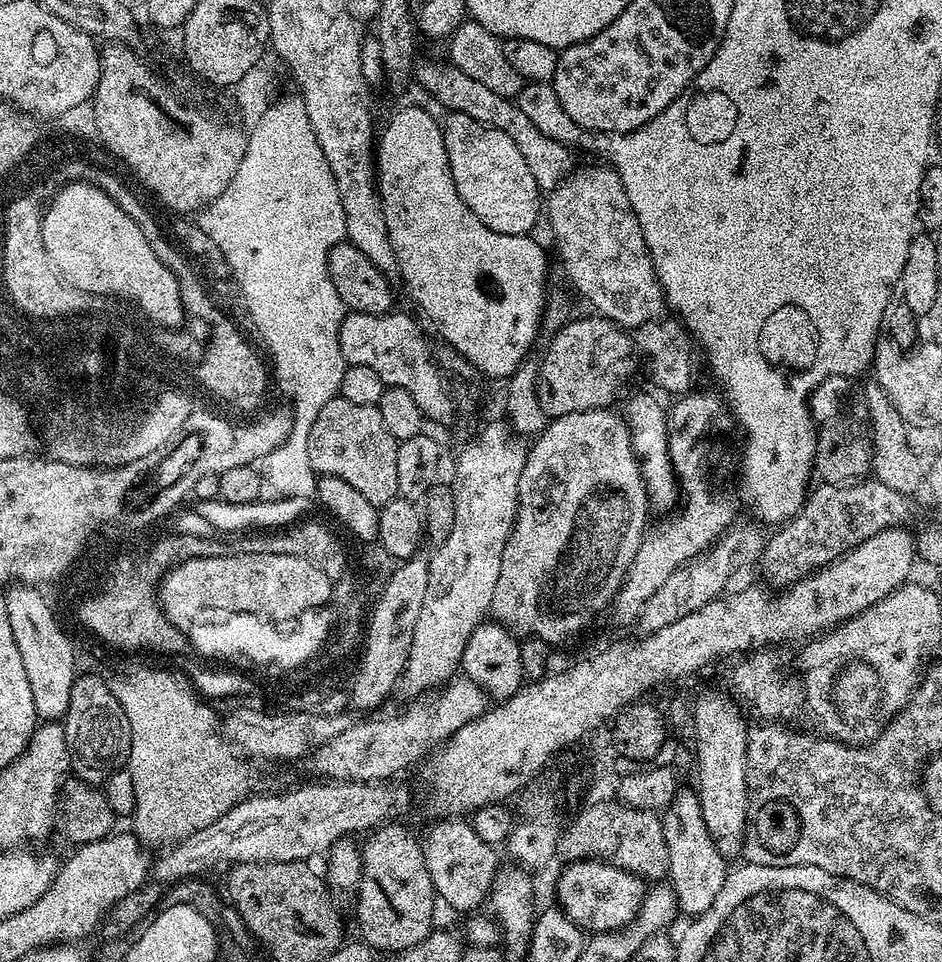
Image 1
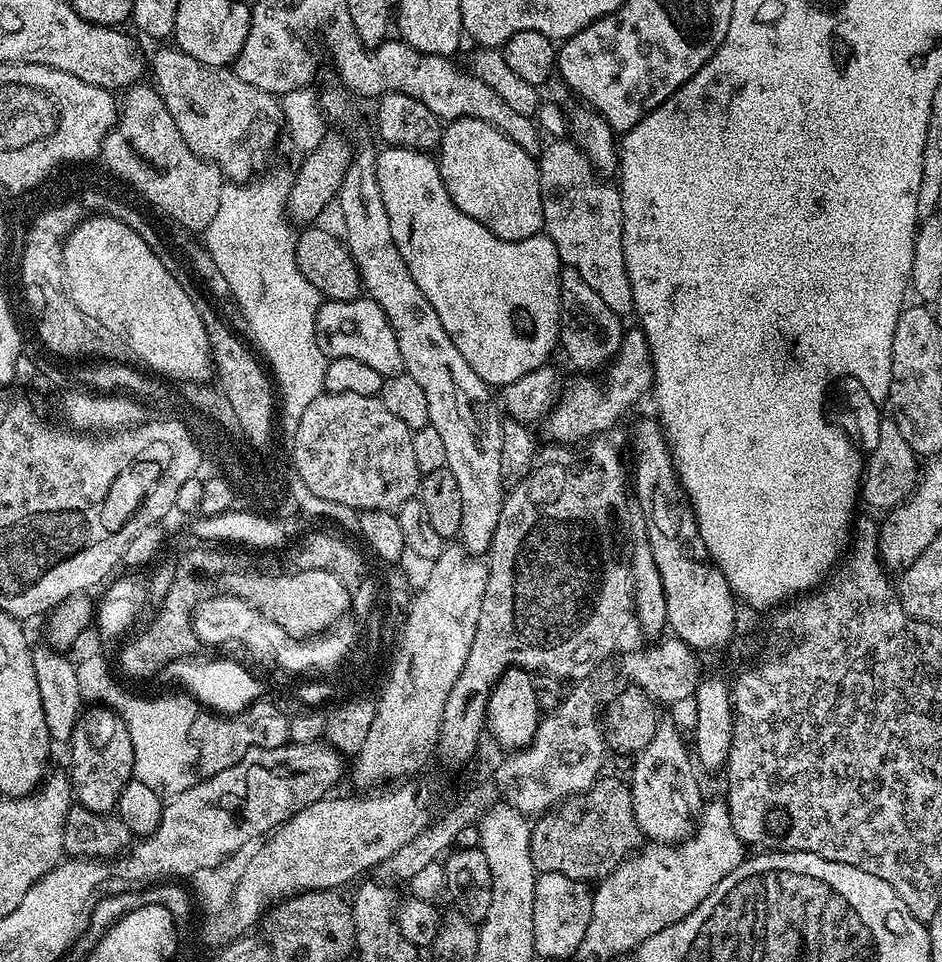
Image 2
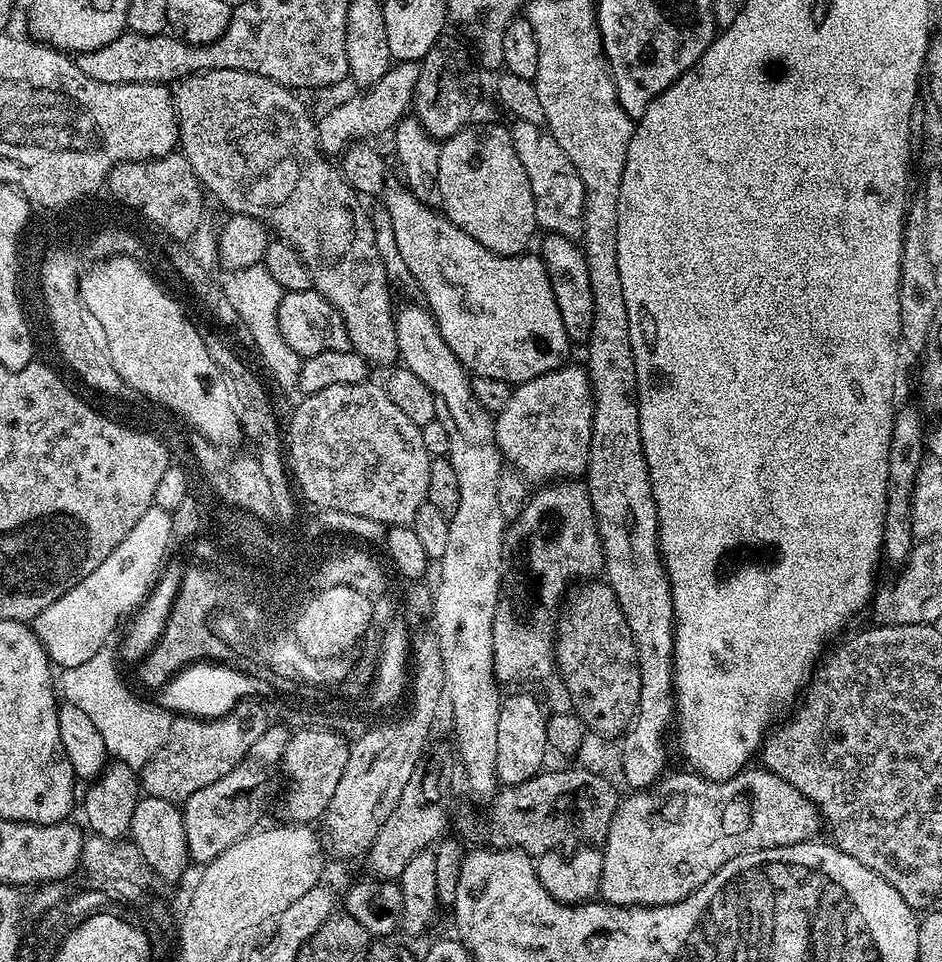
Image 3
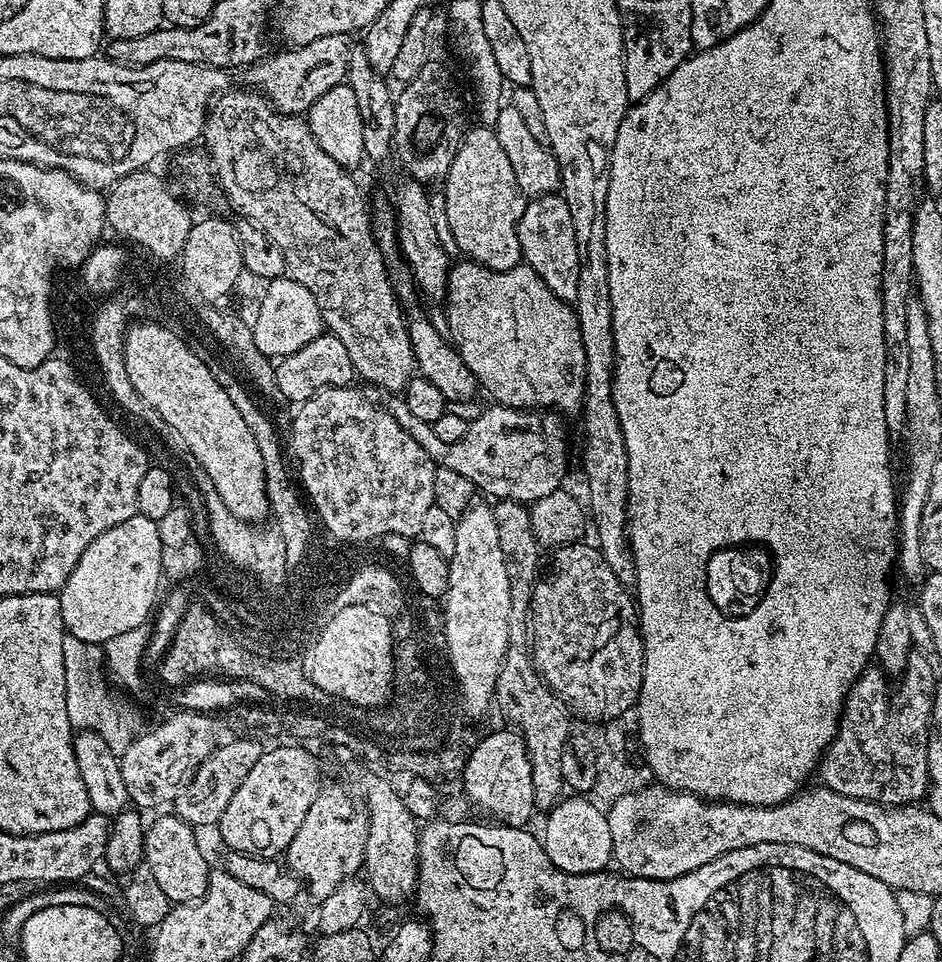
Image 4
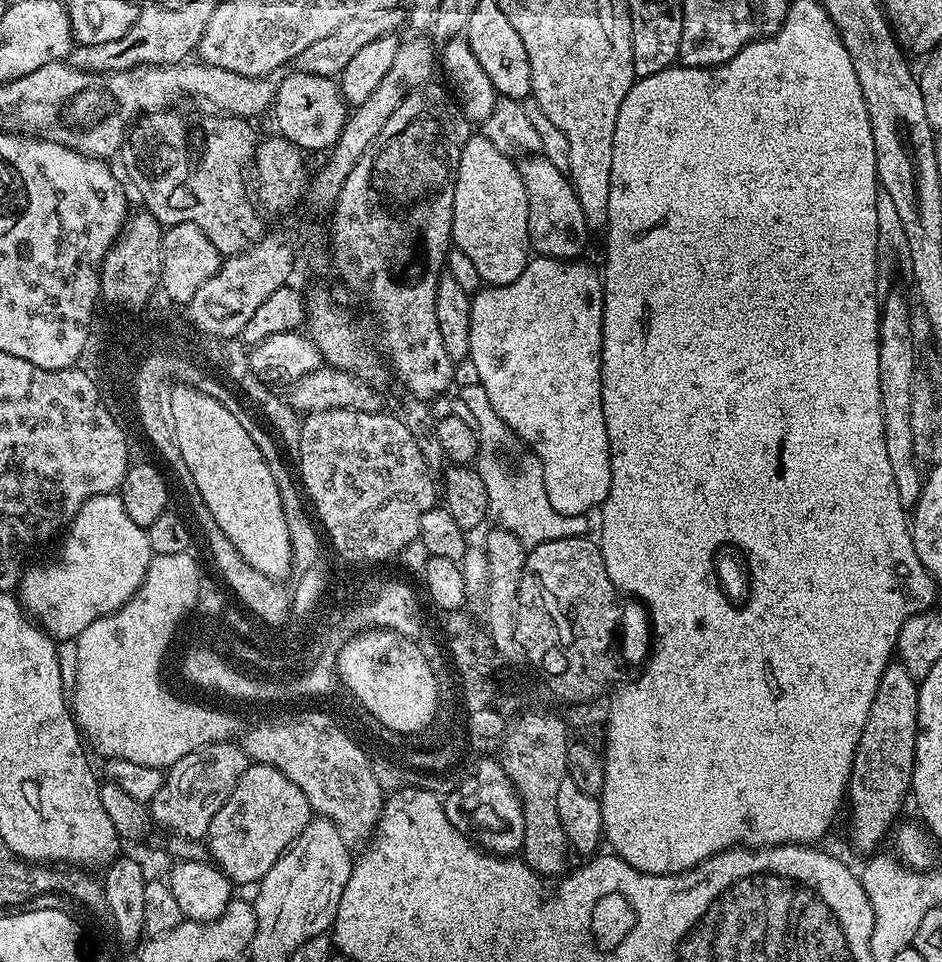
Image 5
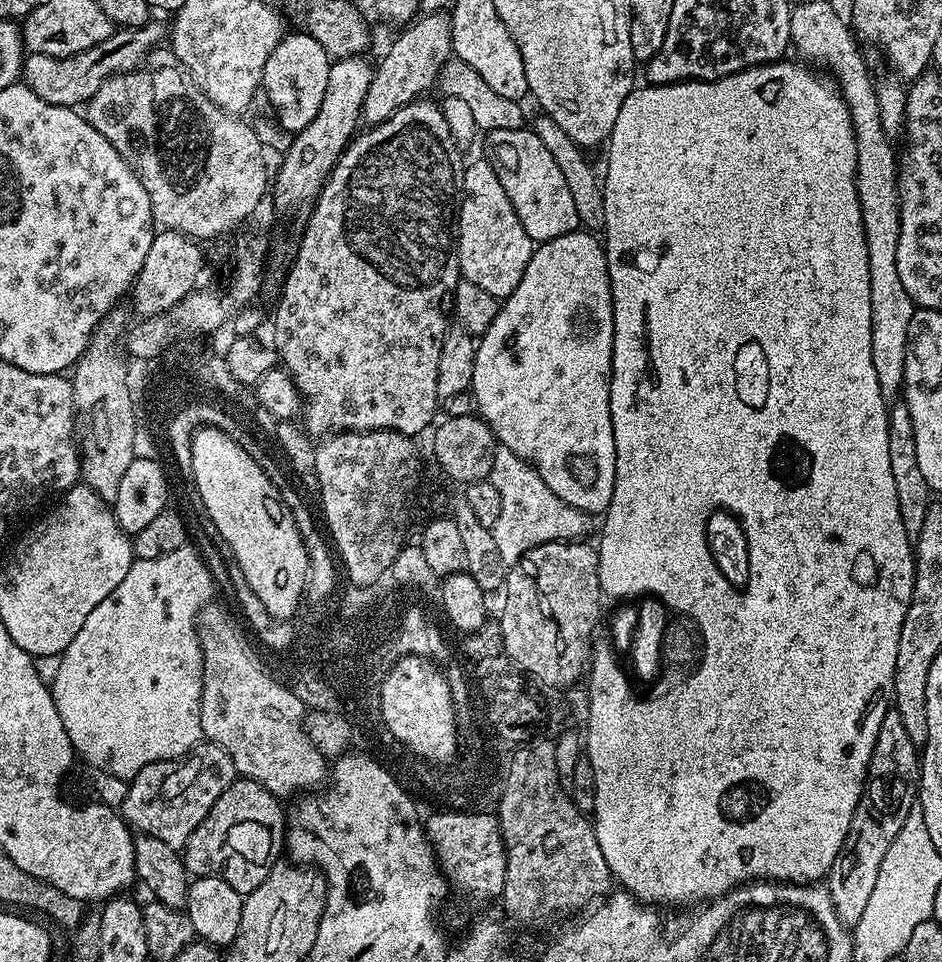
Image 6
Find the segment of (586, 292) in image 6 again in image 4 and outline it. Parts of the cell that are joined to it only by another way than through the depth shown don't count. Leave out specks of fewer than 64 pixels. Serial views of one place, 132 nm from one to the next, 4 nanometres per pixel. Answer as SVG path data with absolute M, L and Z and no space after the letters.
M467 258L456 263L448 269L446 332L462 362L470 366L477 385L483 391L485 388L493 396L491 399L495 403L505 404L508 408L579 413L584 403L586 350L582 346L582 334L578 330L575 307L551 292L546 282L538 278L536 271L523 262L509 272L495 272Z

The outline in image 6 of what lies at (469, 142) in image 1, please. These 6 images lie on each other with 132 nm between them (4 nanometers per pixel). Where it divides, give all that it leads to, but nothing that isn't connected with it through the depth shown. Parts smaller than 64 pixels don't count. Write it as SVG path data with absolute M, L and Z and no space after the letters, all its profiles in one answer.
M487 159L476 160L462 172L462 192L464 201L458 204L458 239L455 241L456 257L460 260L460 274L487 293L503 298L518 290L518 282L524 280L526 266L532 258L534 242L526 234L506 190L502 190L502 182L492 169Z

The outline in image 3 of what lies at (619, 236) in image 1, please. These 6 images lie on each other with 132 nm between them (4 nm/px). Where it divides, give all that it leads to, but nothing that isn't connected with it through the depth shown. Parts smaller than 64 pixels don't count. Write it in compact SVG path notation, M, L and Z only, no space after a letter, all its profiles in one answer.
M516 120L511 125L514 150L518 150L518 159L526 169L526 178L530 178L530 190L534 194L537 225L545 233L569 238L580 238L584 234L584 187L582 178L578 178L578 170L574 170L574 162L566 158L566 150L558 146L558 142L541 125Z

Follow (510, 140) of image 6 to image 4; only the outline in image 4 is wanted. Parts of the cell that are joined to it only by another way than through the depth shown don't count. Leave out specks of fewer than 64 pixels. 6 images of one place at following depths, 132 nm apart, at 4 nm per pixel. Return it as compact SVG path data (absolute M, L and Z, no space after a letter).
M553 194L551 196L531 197L524 205L524 213L516 227L518 230L518 242L520 243L520 254L523 263L533 268L546 282L546 286L558 298L574 302L578 298L578 246L574 238L574 218L570 218L570 206L566 206L563 195Z

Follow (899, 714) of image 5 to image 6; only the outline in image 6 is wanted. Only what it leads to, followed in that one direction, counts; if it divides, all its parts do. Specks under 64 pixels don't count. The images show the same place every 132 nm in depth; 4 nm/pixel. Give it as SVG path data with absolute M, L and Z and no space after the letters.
M890 710L884 715L882 725L879 726L878 738L875 739L874 753L868 763L867 778L864 780L863 794L861 794L858 806L851 816L850 830L843 842L839 861L836 861L826 877L826 887L831 904L835 908L835 916L847 928L854 928L858 919L870 900L871 891L878 880L878 869L883 858L889 850L890 843L897 837L902 823L908 817L909 811L916 802L919 787L919 751L903 725L901 716Z

